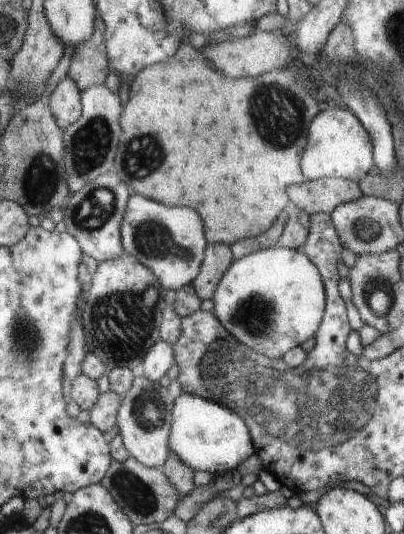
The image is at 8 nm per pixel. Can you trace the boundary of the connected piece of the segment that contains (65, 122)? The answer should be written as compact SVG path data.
M71 76L59 82L51 98L53 112L65 131L84 115L83 90Z

